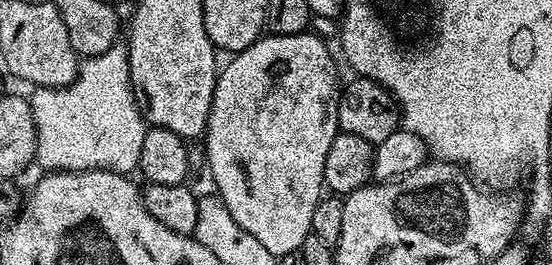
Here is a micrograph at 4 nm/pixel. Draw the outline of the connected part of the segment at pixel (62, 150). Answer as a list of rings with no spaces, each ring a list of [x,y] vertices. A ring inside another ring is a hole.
[[[123,43],[110,46],[106,54],[87,57],[77,67],[74,82],[65,88],[36,88],[33,93],[30,103],[36,127],[37,165],[41,164],[44,170],[53,172],[85,172],[97,168],[107,172],[132,174],[139,169],[146,121],[134,98],[128,50]]]

